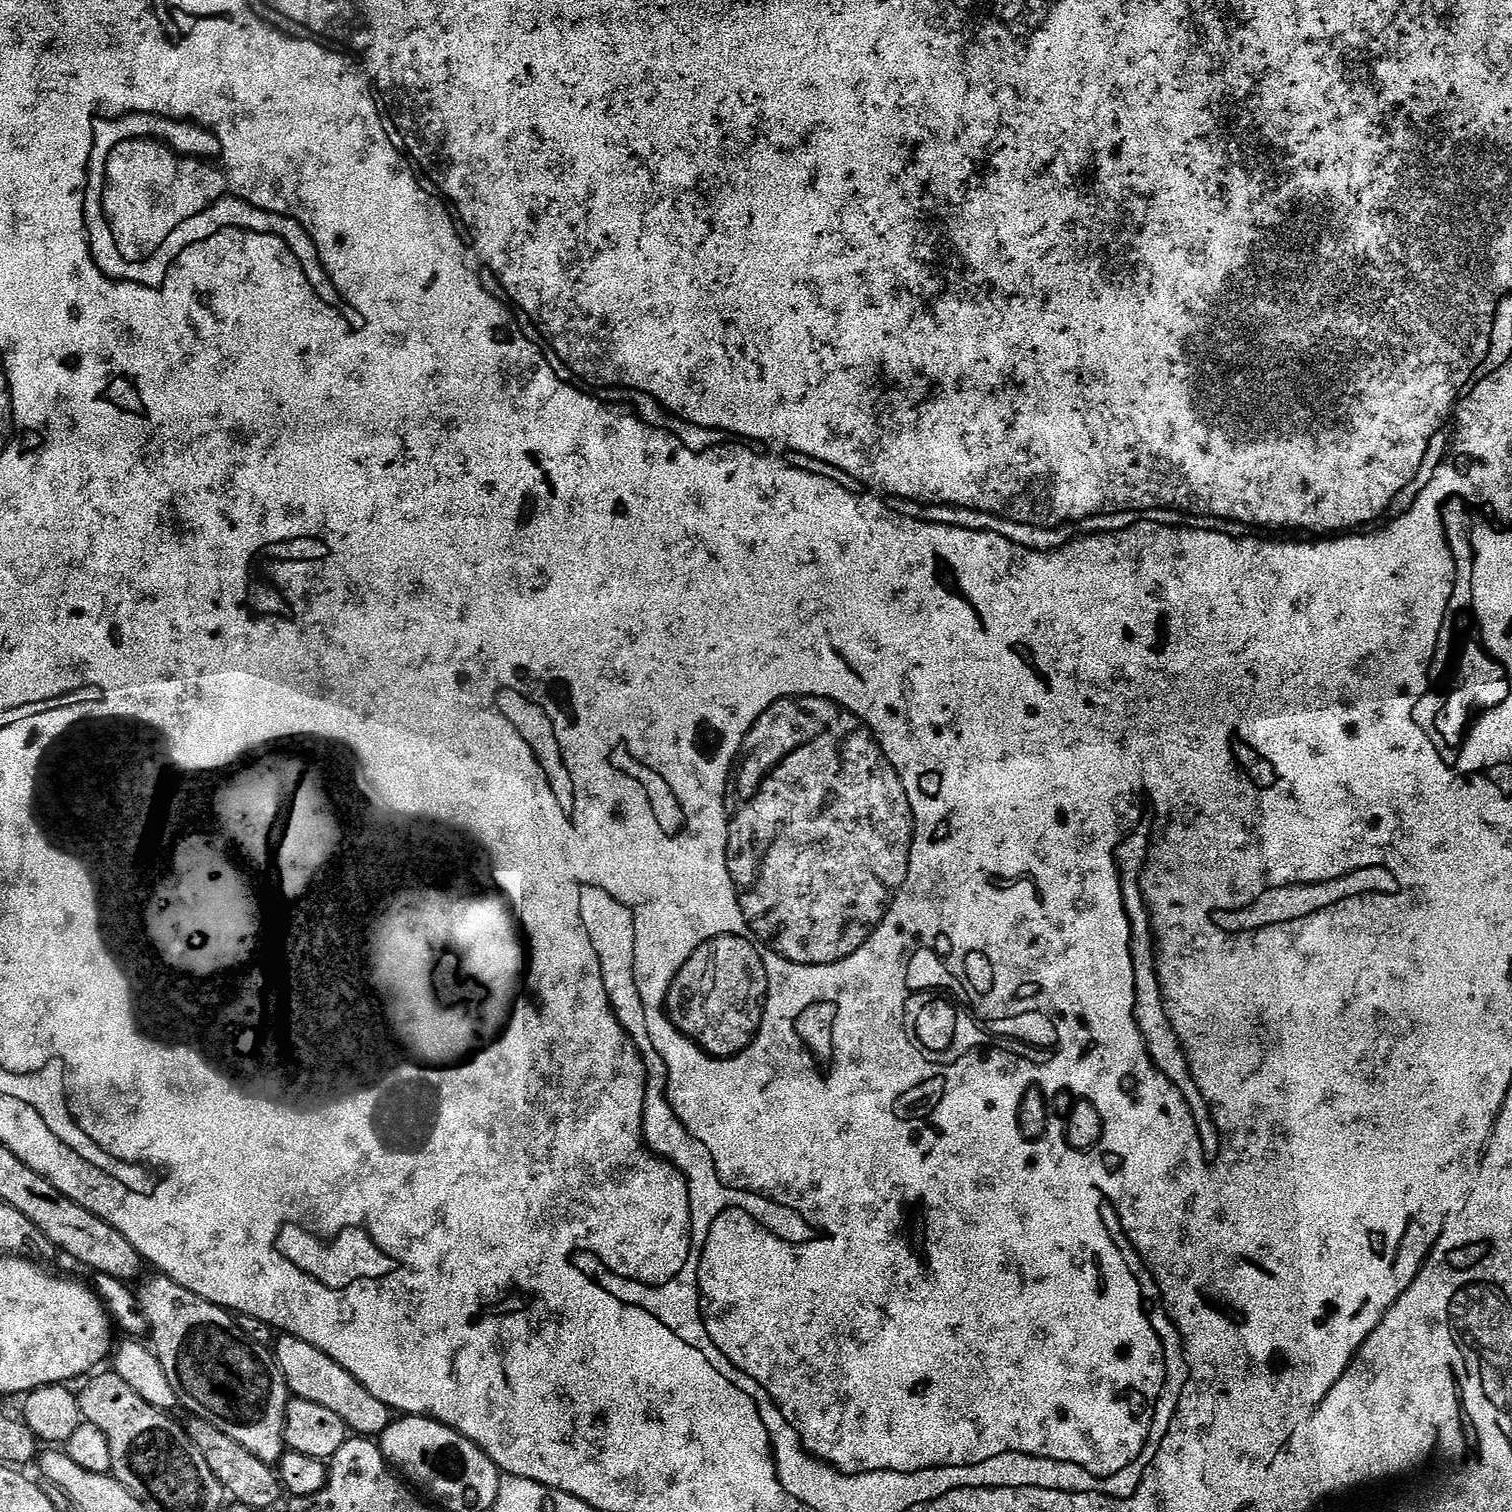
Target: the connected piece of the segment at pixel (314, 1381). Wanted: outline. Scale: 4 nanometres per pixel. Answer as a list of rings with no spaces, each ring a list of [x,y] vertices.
[[[287,1334],[281,1335],[275,1341],[274,1355],[276,1365],[280,1367],[284,1380],[288,1383],[289,1393],[297,1400],[326,1406],[326,1410],[338,1414],[338,1418],[346,1422],[349,1433],[378,1438],[392,1423],[394,1413],[391,1408],[378,1402],[378,1398],[374,1398],[374,1394],[370,1394],[370,1390],[366,1390],[366,1386],[362,1386],[362,1382],[358,1382],[354,1374],[342,1370],[342,1366],[334,1362],[334,1358],[322,1354],[322,1350],[310,1346],[310,1342],[302,1342]]]

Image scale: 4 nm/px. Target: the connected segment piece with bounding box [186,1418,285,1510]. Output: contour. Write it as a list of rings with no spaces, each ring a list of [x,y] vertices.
[[[195,1418],[189,1419],[189,1421],[186,1424],[186,1431],[190,1442],[194,1442],[194,1446],[198,1446],[198,1450],[202,1454],[202,1458],[206,1458],[206,1463],[210,1466],[214,1478],[218,1478],[218,1482],[222,1482],[225,1493],[235,1503],[250,1506],[253,1510],[260,1510],[260,1508],[274,1507],[279,1502],[280,1496],[285,1495],[284,1485],[281,1484],[277,1469],[273,1465],[262,1462],[262,1458],[254,1458],[254,1454],[250,1454],[250,1450],[246,1450],[246,1446],[242,1446],[238,1442],[234,1442],[234,1438],[222,1434],[222,1430],[218,1430],[218,1426]]]

